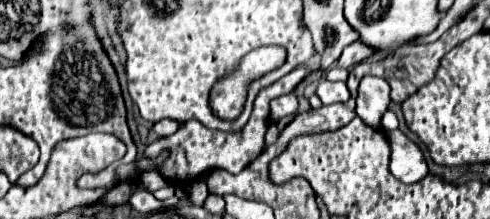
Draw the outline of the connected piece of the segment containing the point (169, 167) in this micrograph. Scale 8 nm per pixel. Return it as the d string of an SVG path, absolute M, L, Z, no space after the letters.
M296 68L290 74L286 74L284 78L276 80L274 84L262 88L260 94L254 100L252 116L250 116L250 120L246 122L246 126L242 130L238 130L238 132L220 132L220 130L210 130L206 126L202 126L198 120L188 120L188 122L184 122L180 126L180 130L176 134L160 138L160 140L148 144L144 156L154 158L154 156L158 156L158 152L162 148L168 148L170 156L162 164L160 172L162 172L164 178L170 178L170 182L192 182L198 176L202 176L202 174L206 174L208 170L214 170L214 168L224 168L224 170L228 170L232 174L242 172L264 150L264 134L266 134L266 128L268 128L266 118L268 118L268 112L270 112L270 100L276 98L276 96L292 92L296 88L296 84L306 74L308 74L306 68Z

